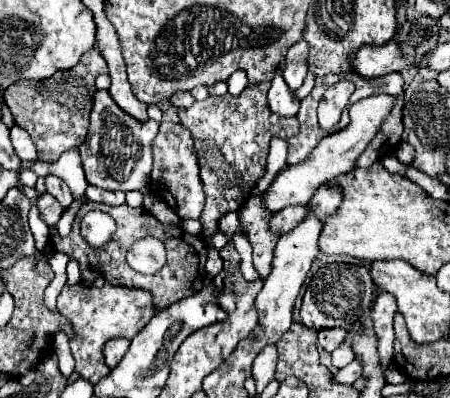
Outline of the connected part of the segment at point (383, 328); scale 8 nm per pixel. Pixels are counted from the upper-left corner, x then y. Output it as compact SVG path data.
M379 293L373 309L371 309L371 317L373 317L373 327L375 333L379 337L379 355L381 355L381 365L383 369L387 367L387 363L393 361L393 315L397 311L395 305L395 297L391 293Z

